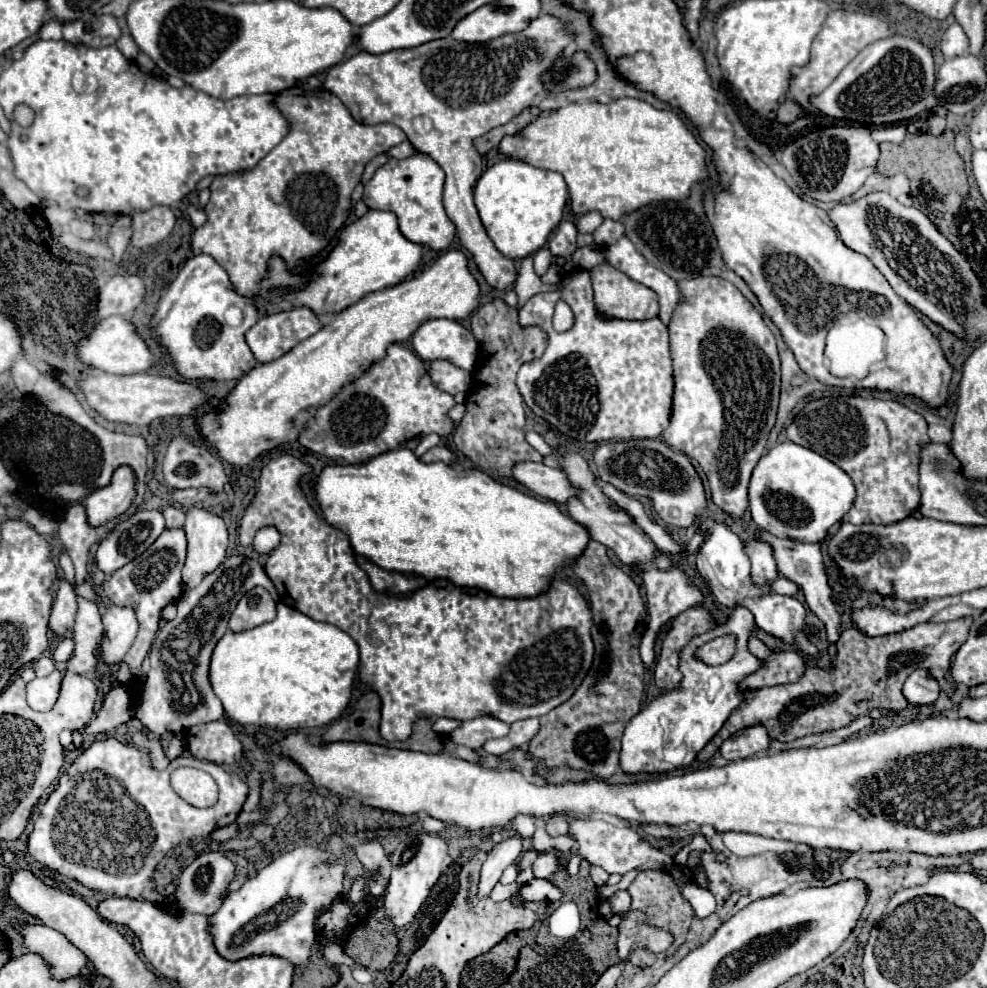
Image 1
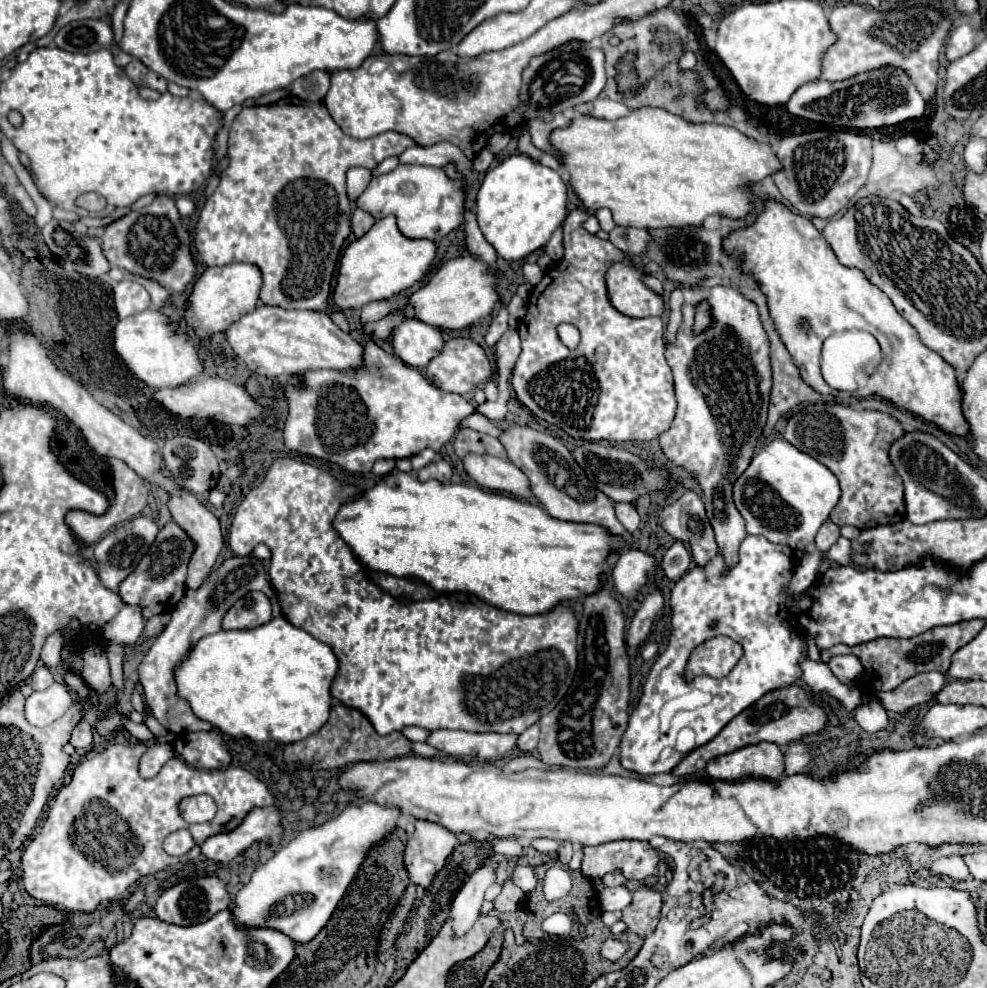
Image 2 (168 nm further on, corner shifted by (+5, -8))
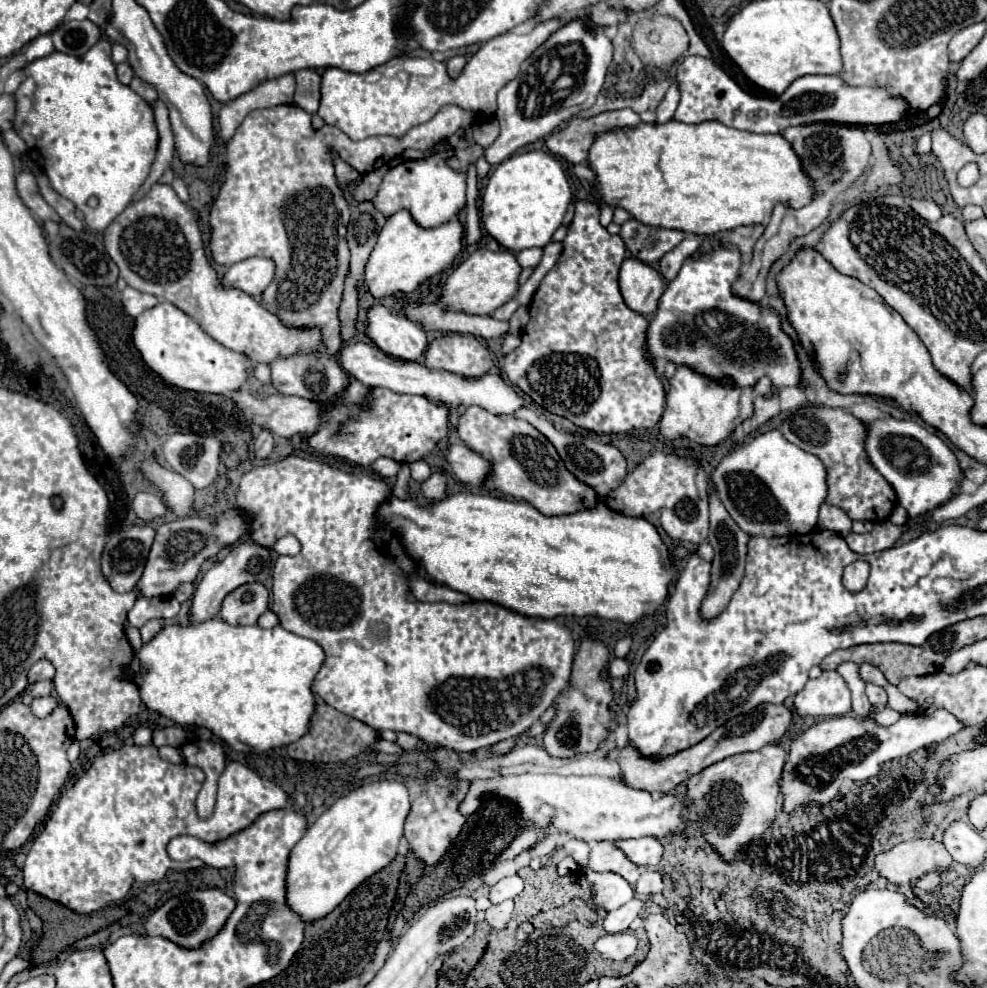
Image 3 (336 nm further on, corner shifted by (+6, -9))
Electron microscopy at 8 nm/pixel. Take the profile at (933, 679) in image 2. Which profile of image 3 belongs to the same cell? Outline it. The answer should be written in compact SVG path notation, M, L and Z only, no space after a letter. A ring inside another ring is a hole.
M867 683L865 693L867 693L867 699L869 699L869 703L871 703L873 707L881 709L881 707L887 705L887 693L885 693L883 687L877 687L877 685L873 685L873 683Z

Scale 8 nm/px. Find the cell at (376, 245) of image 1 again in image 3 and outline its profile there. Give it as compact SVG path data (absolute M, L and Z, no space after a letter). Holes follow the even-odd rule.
M401 209L387 219L379 233L379 241L365 265L365 285L375 299L393 293L413 293L423 281L451 267L461 251L463 223L459 219L447 221L439 227L425 229L413 221L409 211Z

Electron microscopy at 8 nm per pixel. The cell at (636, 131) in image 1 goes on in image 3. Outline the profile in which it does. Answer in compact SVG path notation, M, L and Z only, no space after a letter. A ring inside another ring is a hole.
M669 121L665 125L641 123L635 129L615 129L595 139L589 151L591 169L597 173L599 191L611 207L627 209L645 225L679 229L695 235L715 235L741 225L761 225L777 203L799 209L813 201L813 183L801 167L801 159L783 135L757 135L717 121L697 125Z

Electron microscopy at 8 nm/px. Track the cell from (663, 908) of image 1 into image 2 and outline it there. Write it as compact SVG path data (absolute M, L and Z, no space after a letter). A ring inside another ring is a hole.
M640 886L632 892L632 902L626 910L622 910L622 922L626 924L626 932L638 934L642 940L648 938L660 918L662 910L662 892L652 886Z

